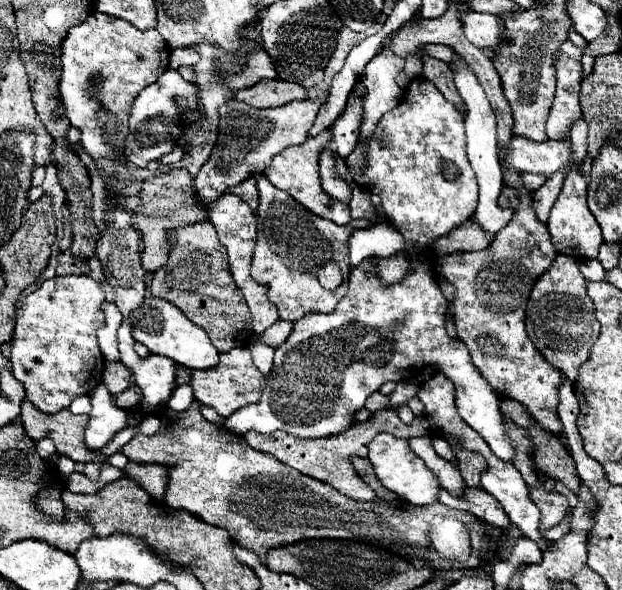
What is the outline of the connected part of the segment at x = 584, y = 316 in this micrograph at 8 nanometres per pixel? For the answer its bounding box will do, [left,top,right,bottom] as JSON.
[526,254,600,384]

